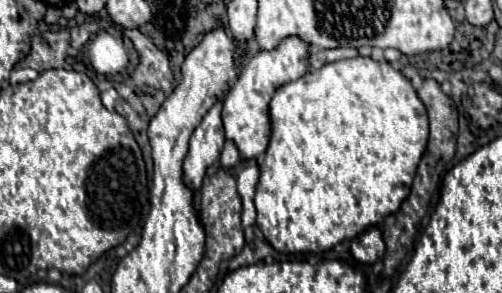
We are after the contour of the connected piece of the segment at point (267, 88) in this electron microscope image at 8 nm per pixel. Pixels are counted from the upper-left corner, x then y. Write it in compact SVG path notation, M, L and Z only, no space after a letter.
M284 39L274 51L260 51L256 53L246 65L242 67L238 81L230 87L228 95L222 103L222 123L226 139L232 141L242 159L258 159L268 145L270 137L270 117L268 117L268 103L274 91L290 81L296 81L308 71L308 47L302 39Z

